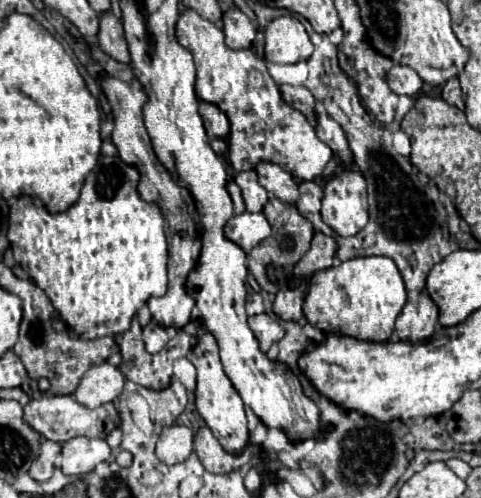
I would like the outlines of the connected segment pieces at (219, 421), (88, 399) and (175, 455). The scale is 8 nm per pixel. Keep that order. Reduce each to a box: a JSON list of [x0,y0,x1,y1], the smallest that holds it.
[[194,328,250,454],[74,364,126,408],[158,424,192,466]]

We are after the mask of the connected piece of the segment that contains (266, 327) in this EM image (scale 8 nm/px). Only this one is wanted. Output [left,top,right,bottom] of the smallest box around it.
[248,314,284,352]

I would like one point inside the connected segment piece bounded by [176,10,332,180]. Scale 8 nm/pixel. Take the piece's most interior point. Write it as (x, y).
(264, 128)

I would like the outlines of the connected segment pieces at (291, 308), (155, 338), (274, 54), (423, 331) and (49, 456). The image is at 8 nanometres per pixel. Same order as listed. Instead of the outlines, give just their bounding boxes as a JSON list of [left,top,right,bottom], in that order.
[[272,292,304,320],[144,326,168,354],[264,16,314,64],[396,292,438,342],[28,442,60,482]]

